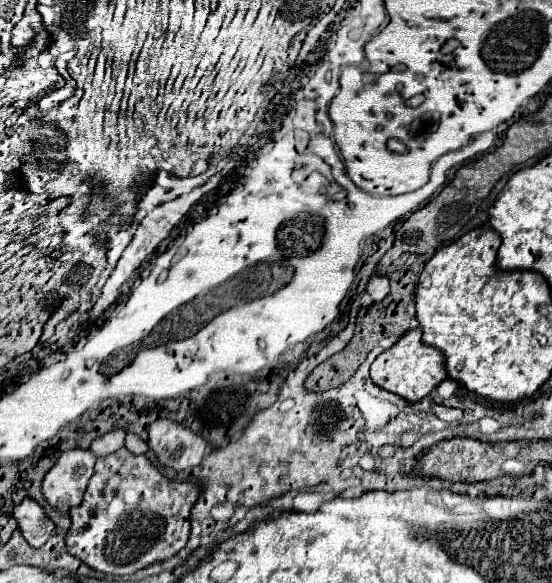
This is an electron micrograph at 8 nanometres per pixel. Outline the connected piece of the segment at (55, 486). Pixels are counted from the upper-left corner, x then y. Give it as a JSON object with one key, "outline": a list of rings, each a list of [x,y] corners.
{"outline":[[[71,449],[57,457],[43,479],[43,495],[51,507],[69,513],[83,499],[85,487],[93,475],[95,455],[89,449]]]}

